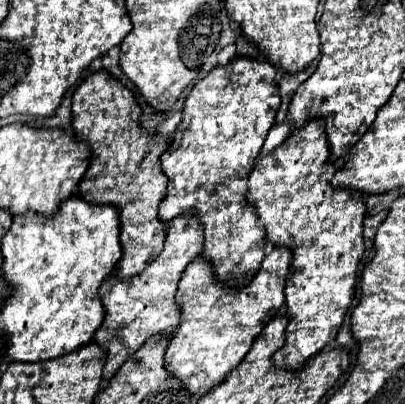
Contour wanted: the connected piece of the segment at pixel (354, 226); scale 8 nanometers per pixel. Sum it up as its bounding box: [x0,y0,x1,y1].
[246,123,366,371]

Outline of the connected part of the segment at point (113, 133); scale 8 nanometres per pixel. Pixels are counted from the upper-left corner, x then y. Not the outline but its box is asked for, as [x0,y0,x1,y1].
[72,71,168,279]

